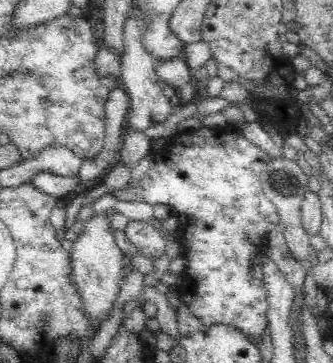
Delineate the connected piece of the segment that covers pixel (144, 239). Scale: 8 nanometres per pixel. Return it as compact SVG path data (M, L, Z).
M129 223L124 228L124 234L130 244L137 247L137 252L144 258L154 262L165 255L166 238L158 233L153 223Z

